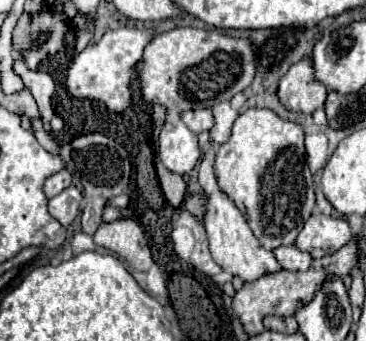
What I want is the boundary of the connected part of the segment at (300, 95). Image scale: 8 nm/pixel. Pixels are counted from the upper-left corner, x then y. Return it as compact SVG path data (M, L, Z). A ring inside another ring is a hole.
M310 57L294 63L288 73L280 79L278 97L286 109L312 113L316 107L324 105L328 91L314 75L314 63Z

